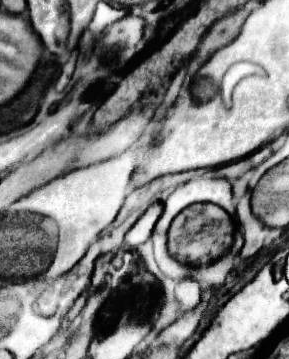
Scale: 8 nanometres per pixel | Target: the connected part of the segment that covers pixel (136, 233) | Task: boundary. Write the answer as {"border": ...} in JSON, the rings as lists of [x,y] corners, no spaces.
{"border":[[[162,202],[150,204],[148,210],[136,220],[136,224],[126,232],[122,244],[134,244],[134,248],[138,248],[142,242],[146,242],[160,214],[162,214]]]}

